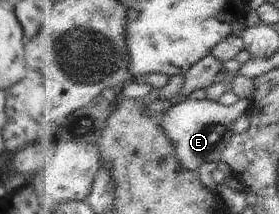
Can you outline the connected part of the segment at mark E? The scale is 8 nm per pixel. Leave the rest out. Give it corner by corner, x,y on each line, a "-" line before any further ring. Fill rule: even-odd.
189,98
175,105
161,118
161,124
176,146
176,157
185,168
198,171
211,162
222,160
232,138
236,135
237,120
248,113
253,100
240,99
234,105
223,105
211,99
198,100

